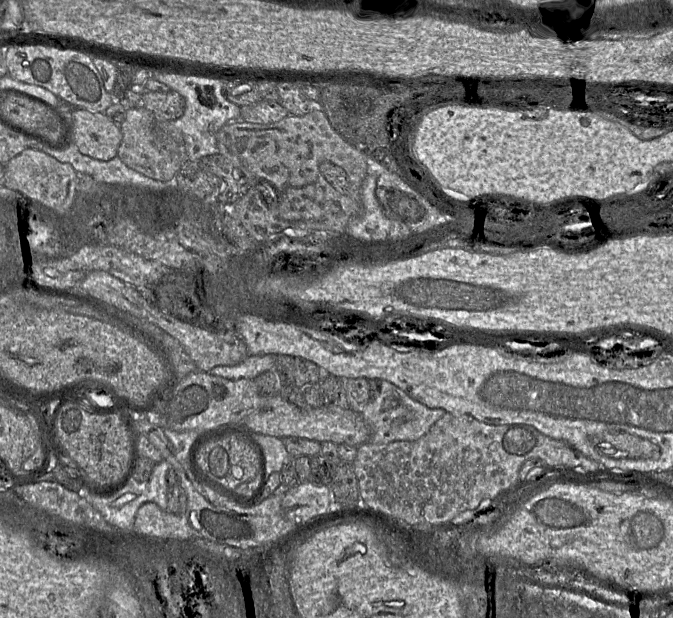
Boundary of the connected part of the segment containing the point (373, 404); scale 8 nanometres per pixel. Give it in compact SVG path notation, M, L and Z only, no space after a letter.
M369 379L370 399L362 411L362 417L370 428L373 444L393 441L415 441L421 438L445 414L443 409L429 408L411 398L406 392L383 379Z

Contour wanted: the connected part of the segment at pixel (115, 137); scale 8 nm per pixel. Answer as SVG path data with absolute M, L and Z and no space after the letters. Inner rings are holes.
M83 108L72 110L72 120L65 117L69 145L73 143L83 155L108 161L117 156L122 141L119 126L104 113L92 113Z

